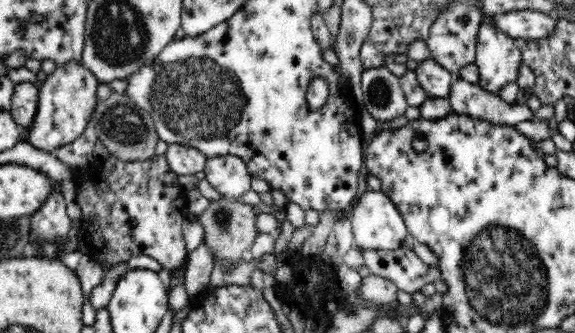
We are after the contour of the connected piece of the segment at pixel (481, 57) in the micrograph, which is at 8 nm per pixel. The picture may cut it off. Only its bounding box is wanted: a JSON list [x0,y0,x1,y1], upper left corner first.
[474,17,522,97]

